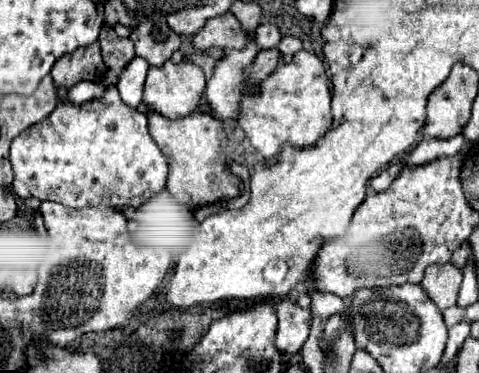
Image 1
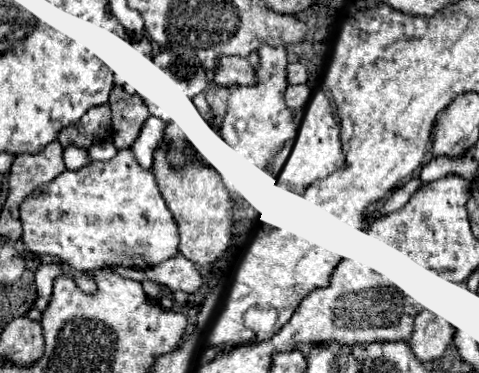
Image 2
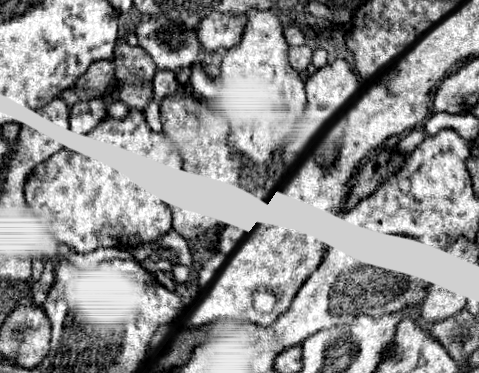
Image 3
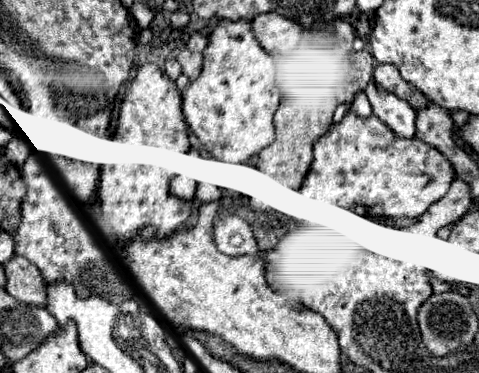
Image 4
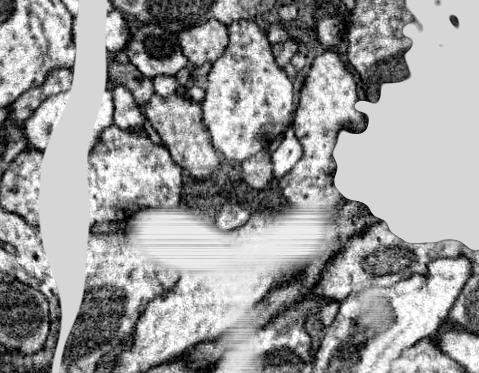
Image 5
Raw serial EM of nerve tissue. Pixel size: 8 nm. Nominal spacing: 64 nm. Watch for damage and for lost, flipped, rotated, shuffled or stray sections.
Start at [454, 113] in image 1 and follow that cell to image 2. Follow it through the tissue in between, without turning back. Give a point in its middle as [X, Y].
[457, 130]

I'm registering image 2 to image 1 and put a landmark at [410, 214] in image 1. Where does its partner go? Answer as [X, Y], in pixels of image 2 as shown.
[413, 244]

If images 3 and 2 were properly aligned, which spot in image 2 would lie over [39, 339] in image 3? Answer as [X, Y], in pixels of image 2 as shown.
[34, 345]

